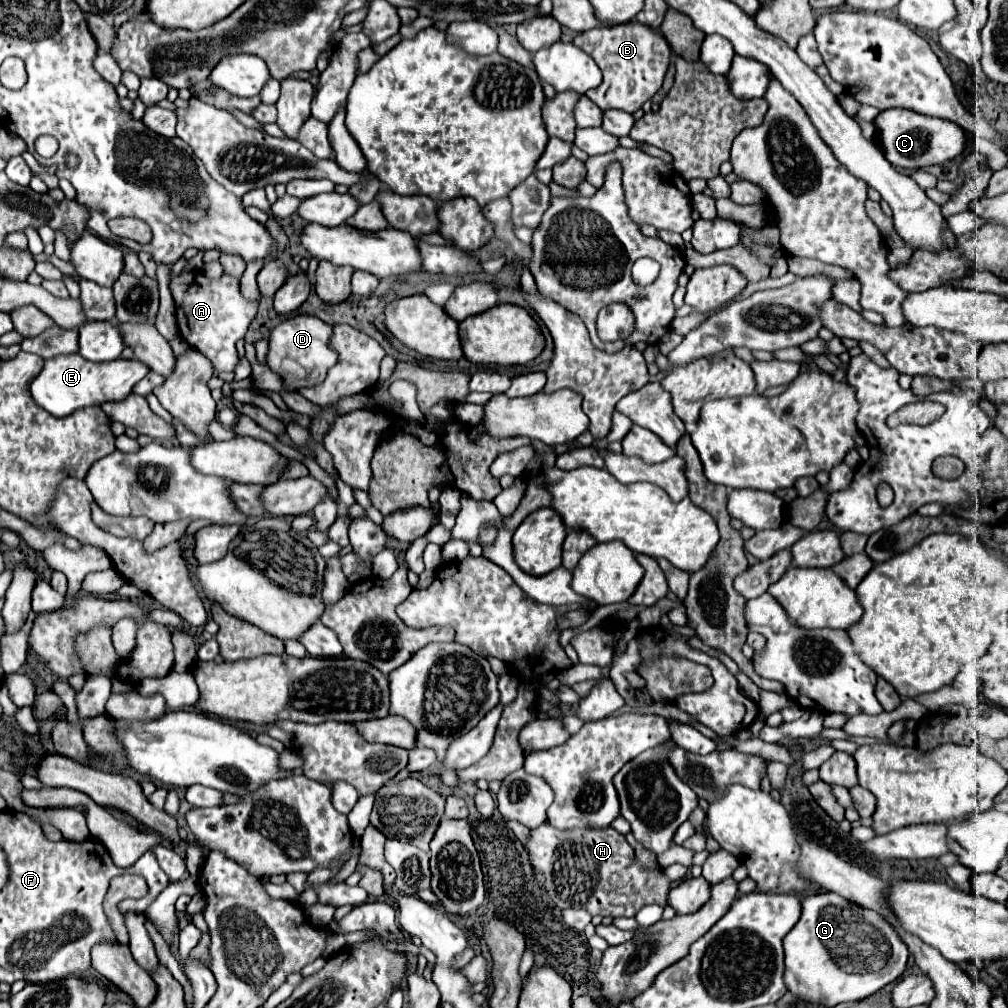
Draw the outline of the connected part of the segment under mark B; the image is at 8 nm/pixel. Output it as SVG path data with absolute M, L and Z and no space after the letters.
M637 21L579 33L573 43L587 55L591 55L603 71L603 83L585 93L603 111L621 109L635 113L637 109L641 109L641 105L661 89L665 71L671 61L671 47L663 39L663 35Z

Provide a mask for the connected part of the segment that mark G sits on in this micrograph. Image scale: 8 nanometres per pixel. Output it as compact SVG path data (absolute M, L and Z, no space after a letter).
M835 893L809 895L801 901L801 917L783 939L787 989L807 1003L833 1007L859 1001L897 981L909 957L895 929L875 911L859 907Z

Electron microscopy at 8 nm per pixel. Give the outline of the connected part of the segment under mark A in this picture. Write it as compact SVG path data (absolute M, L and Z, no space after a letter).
M182 270L177 276L170 271L169 289L175 299L175 319L181 337L203 355L207 355L217 371L233 372L239 357L235 341L245 337L249 323L257 313L257 301L241 295L239 279L223 273L219 279L207 279L201 270Z

